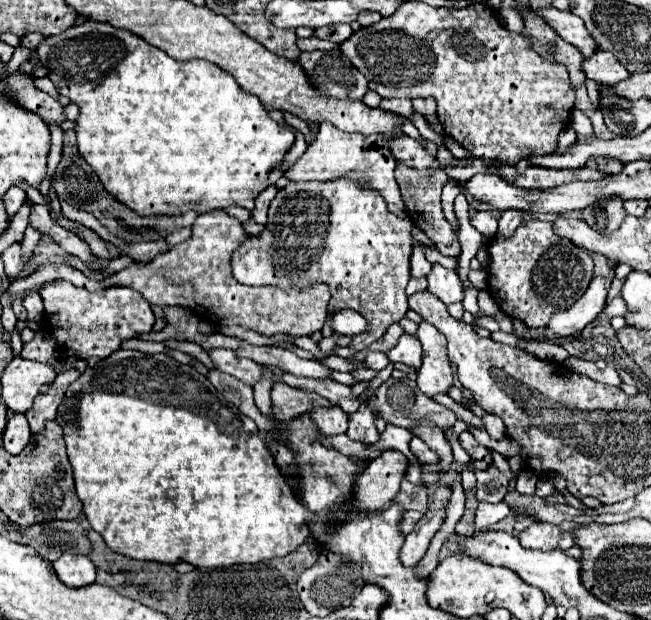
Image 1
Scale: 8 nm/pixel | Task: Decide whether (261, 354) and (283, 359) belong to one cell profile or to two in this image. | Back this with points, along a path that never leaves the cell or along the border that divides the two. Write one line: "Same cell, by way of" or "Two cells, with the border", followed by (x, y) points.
Same cell, by way of (272, 360)

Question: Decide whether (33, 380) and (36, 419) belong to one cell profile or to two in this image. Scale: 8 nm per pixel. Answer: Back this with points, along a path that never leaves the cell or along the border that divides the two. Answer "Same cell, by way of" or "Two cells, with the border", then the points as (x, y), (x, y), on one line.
Two cells, with the border (24, 413), (28, 412), (32, 408), (33, 400), (42, 392)

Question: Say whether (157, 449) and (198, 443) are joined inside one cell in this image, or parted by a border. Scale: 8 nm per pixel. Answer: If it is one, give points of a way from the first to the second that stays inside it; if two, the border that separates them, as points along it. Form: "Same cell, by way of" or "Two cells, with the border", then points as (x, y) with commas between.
Same cell, by way of (176, 439), (200, 439)

